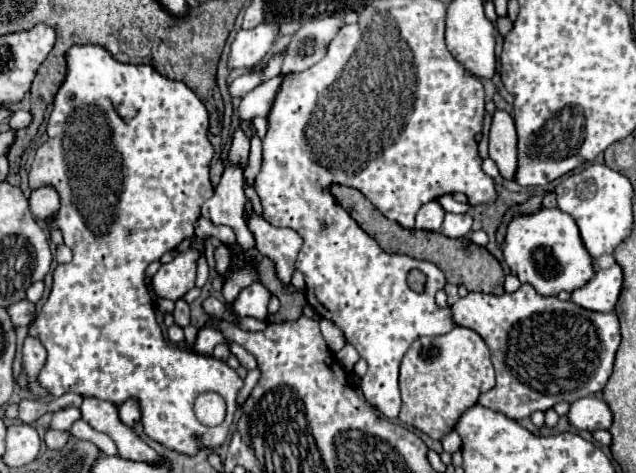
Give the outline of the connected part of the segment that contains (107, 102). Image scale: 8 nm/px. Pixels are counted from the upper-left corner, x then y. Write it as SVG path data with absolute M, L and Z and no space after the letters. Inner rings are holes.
M74 45L66 51L66 77L60 83L60 89L54 95L54 109L50 113L48 119L48 141L42 143L36 149L36 157L32 161L30 167L30 187L42 187L42 185L52 185L58 193L60 193L60 211L52 223L52 227L60 229L64 233L64 243L72 249L72 261L66 265L58 265L54 269L54 285L50 291L48 301L44 303L40 315L34 319L34 323L28 327L28 335L36 337L48 351L48 359L44 363L44 367L38 373L38 383L52 395L52 397L60 397L68 391L78 393L82 397L96 397L96 399L104 399L116 405L122 405L128 399L136 399L140 401L140 423L146 431L146 435L154 441L158 441L160 445L168 447L168 449L176 449L182 455L194 457L200 449L210 449L216 451L228 435L228 429L232 425L232 417L236 411L236 393L242 389L242 379L236 375L234 369L230 369L224 361L210 357L210 355L200 355L196 351L188 351L188 349L180 349L180 347L172 347L164 341L158 321L156 321L156 313L152 307L152 297L145 285L146 267L152 261L158 261L166 251L174 249L182 239L186 237L194 237L194 223L200 217L200 205L210 199L210 195L214 193L214 187L210 185L210 177L208 177L208 167L210 167L210 159L214 155L214 147L208 141L208 111L202 105L202 101L196 97L196 93L192 89L188 89L182 81L172 81L164 75L160 75L152 65L128 65L128 63L120 63L116 61L106 49L98 47L98 45ZM116 161L120 165L120 173L122 173L122 191L116 193ZM206 391L216 391L224 397L228 411L226 411L226 419L222 423L222 429L210 429L204 427L196 415L194 415L194 399L200 393Z

